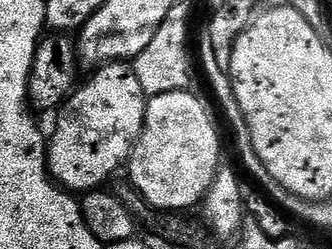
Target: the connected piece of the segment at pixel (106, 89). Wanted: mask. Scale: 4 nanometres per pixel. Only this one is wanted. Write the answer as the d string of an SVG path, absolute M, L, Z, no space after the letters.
M132 63L102 64L60 109L57 129L47 140L49 174L66 192L84 194L104 189L117 171L128 165L133 147L145 129L147 97Z

